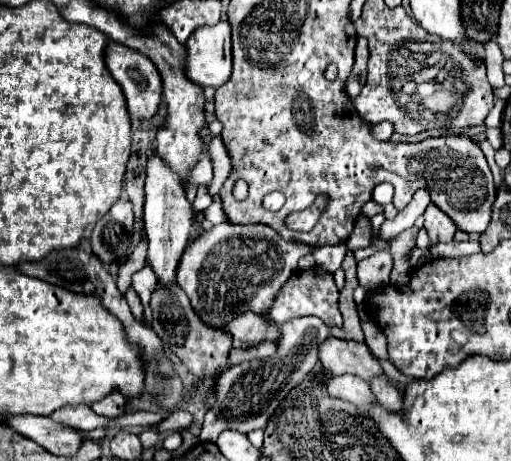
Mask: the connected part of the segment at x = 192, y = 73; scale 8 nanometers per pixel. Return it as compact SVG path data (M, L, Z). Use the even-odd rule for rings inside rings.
M231 23L199 27L187 41L187 77L201 87L219 87L231 77Z

